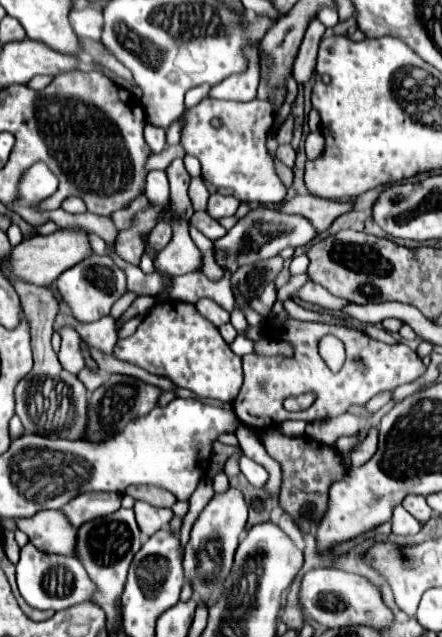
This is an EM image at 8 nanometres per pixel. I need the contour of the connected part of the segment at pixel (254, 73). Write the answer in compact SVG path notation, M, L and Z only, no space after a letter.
M249 48L249 68L243 72L243 76L231 76L217 84L209 96L221 98L221 100L237 100L237 102L249 102L257 96L259 86L259 56L257 50Z

